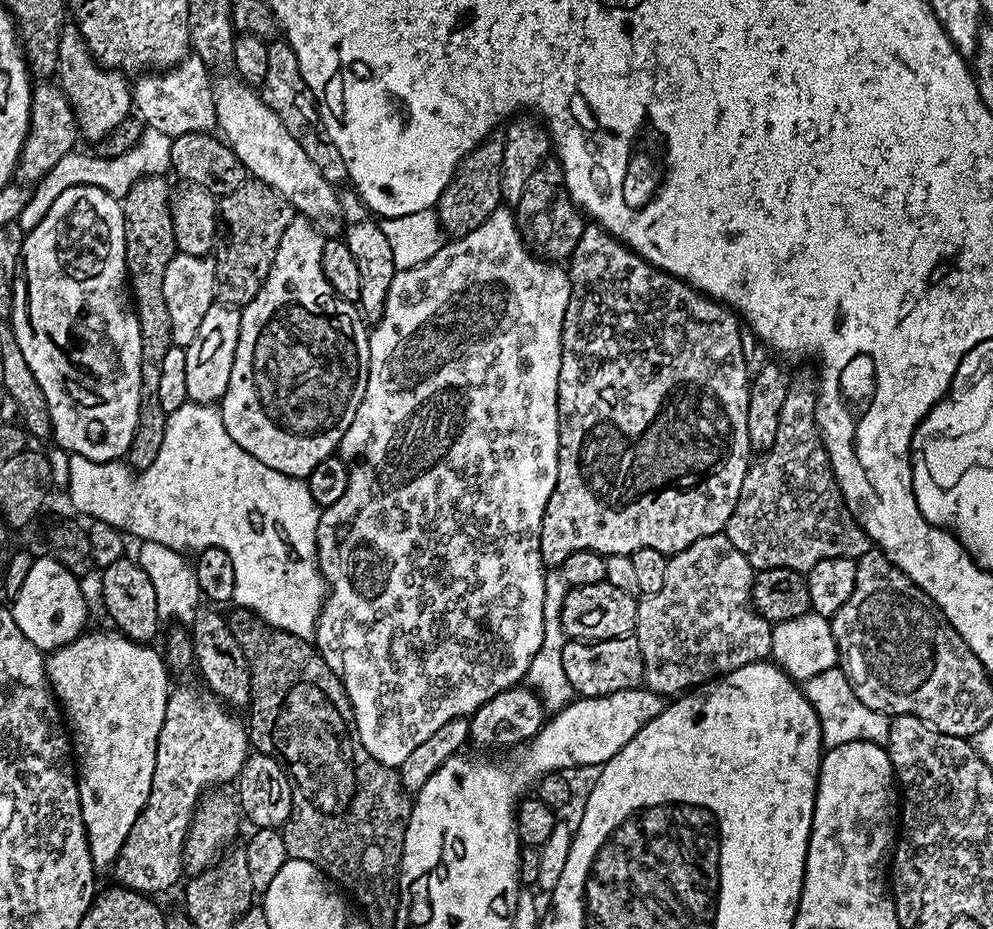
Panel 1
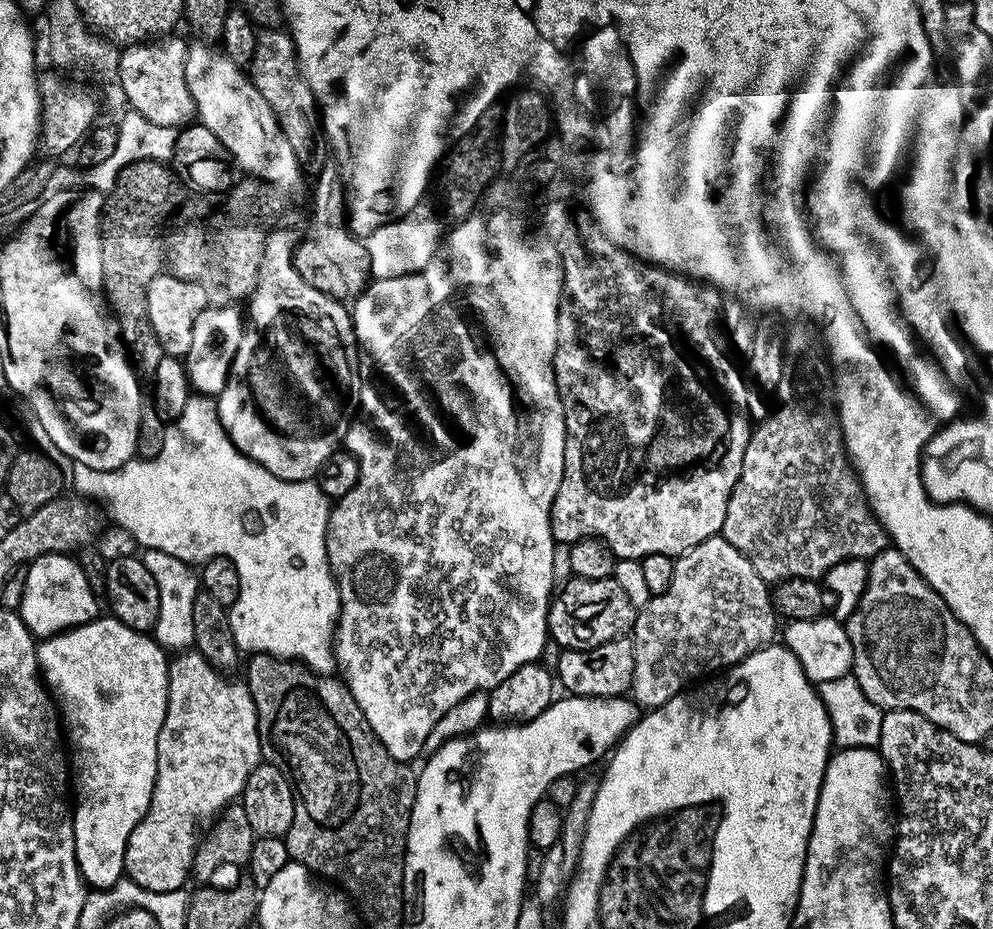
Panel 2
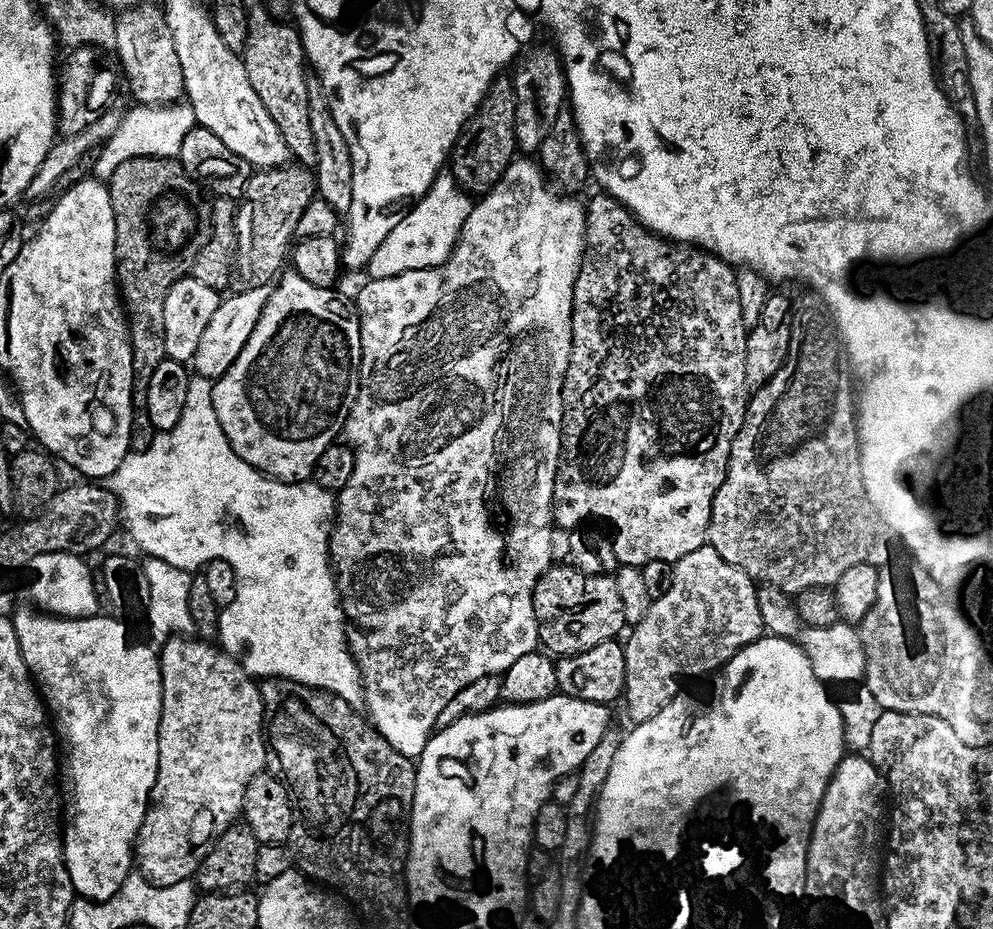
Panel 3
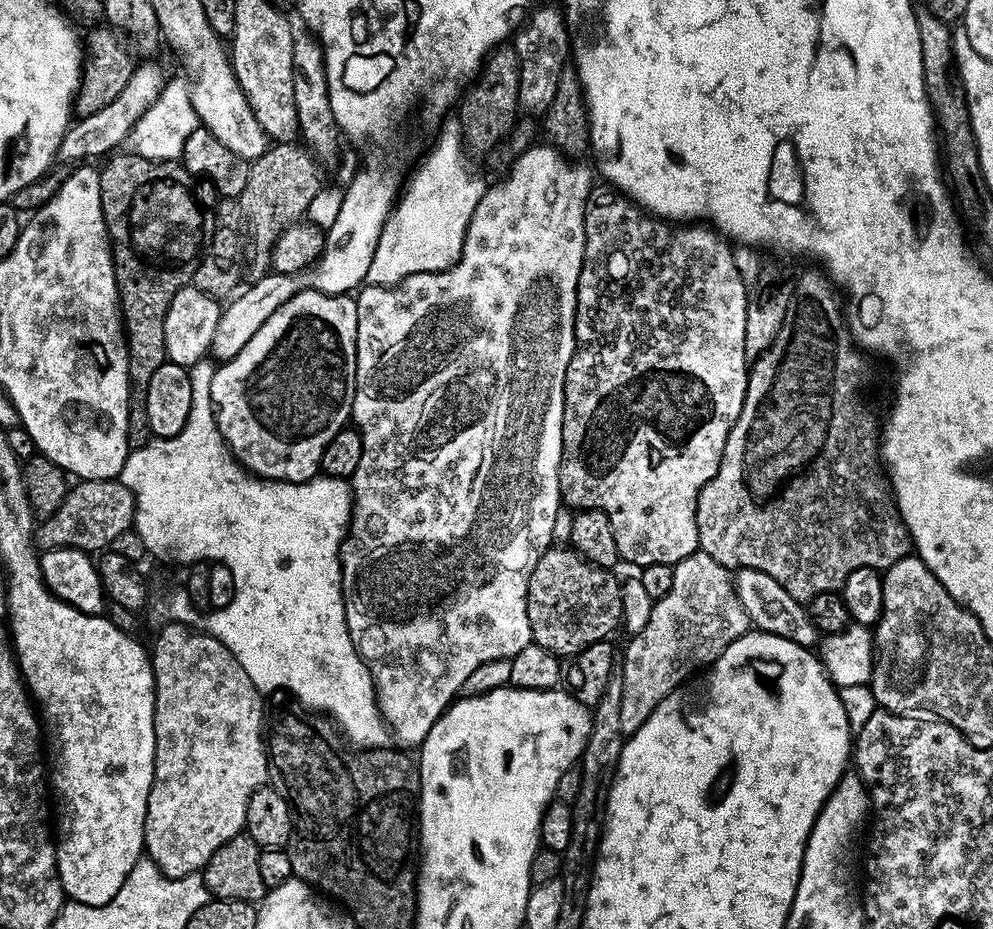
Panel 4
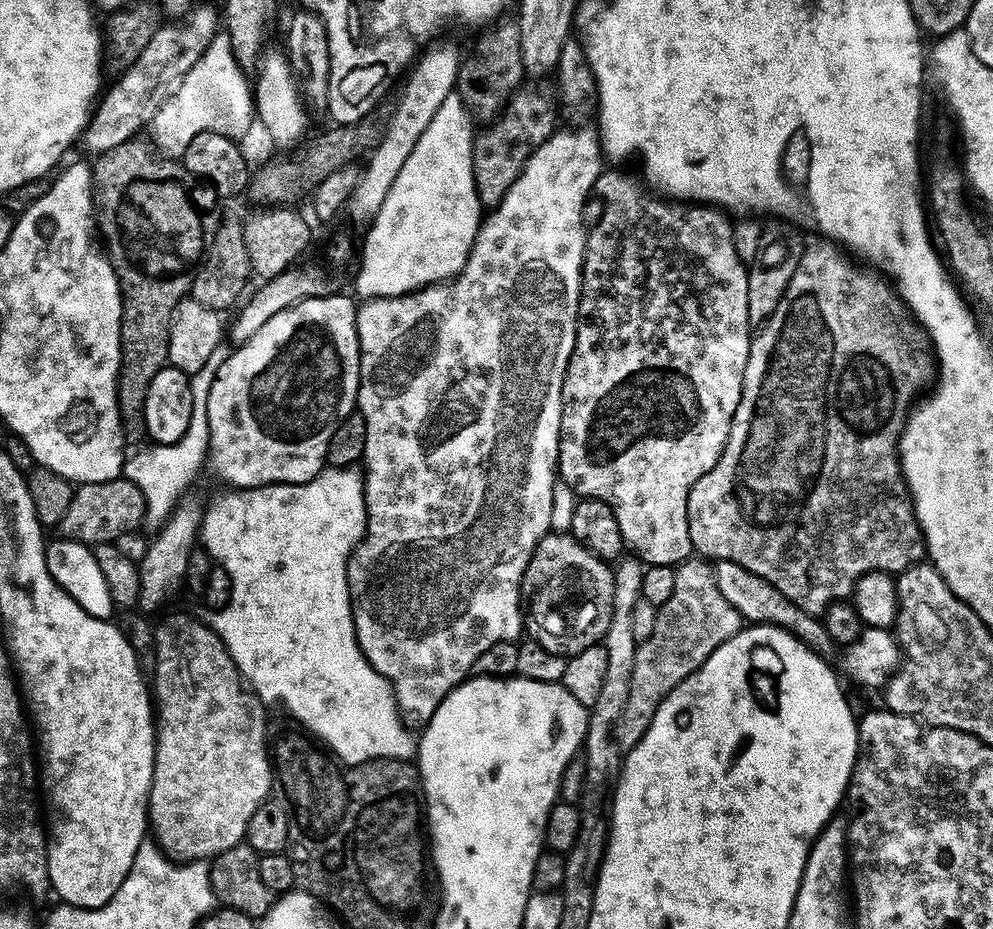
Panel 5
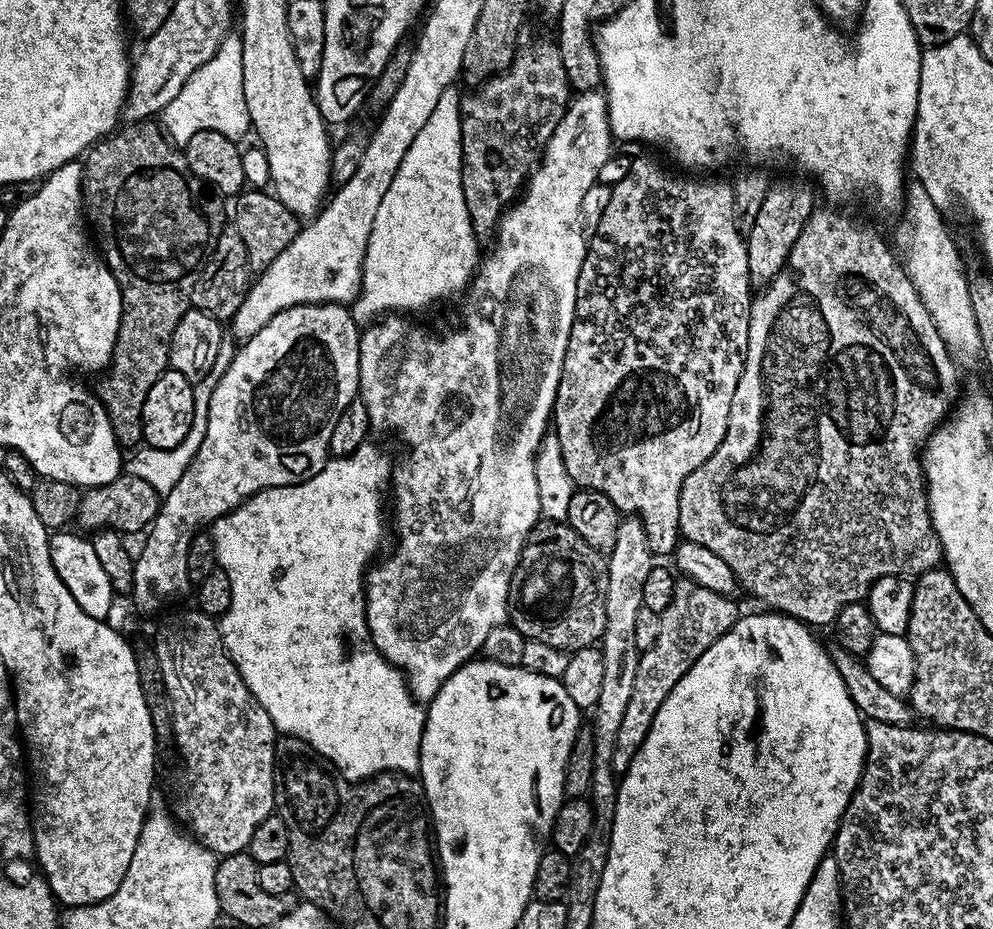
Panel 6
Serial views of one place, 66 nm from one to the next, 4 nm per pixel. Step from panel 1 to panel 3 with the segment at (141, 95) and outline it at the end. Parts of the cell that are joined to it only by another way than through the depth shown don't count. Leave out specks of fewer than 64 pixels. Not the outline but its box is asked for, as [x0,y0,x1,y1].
[114,2,184,106]

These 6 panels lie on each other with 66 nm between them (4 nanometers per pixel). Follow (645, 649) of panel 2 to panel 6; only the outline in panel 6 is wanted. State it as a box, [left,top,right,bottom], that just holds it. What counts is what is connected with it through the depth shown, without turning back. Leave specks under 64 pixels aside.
[612,579,738,774]

